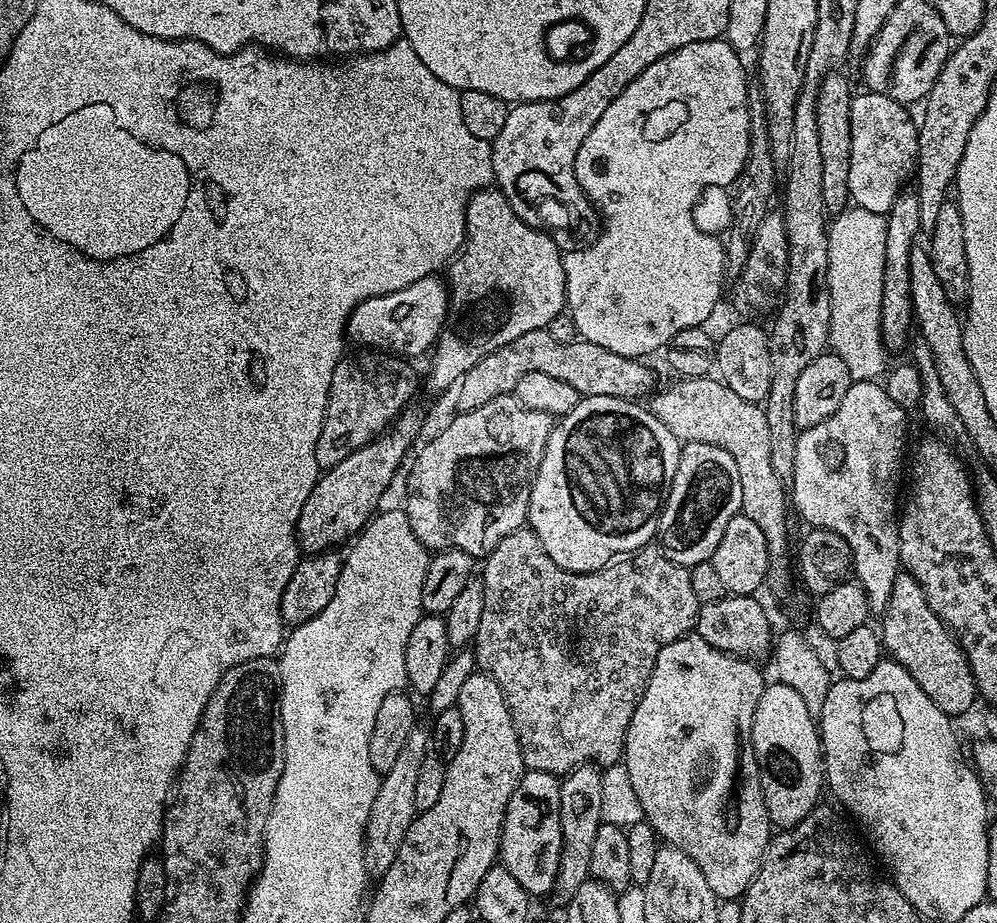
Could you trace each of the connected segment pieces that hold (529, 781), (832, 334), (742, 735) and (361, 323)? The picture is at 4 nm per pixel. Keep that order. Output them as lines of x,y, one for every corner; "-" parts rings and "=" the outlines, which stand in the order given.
528,770
521,776
502,822
499,863
526,890
529,897
544,896
556,886
556,875
562,858
562,818
560,817
560,780
542,770
=
849,206
843,212
835,213
834,219
828,224
828,293
830,294
830,330
828,331
828,348
835,352
842,362
850,370
853,381
876,380
883,377
886,372
884,368
884,356
886,357
886,344
882,339
882,329
880,327
880,311
882,310
882,274
884,273
884,230
883,227
872,228
874,215
869,210
=
695,634
662,646
624,739
622,762
630,770
630,783
642,802
644,820
665,845
694,858
721,901
743,897
774,835
760,785
760,765
751,746
740,745
740,740
751,737
754,710
766,687
766,679
756,667
753,661
718,650
=
439,275
425,276
424,279
411,284
409,288
403,288
397,292
391,292
385,296
375,296
369,300
363,300
348,316
346,336
364,350
375,350
395,354
401,358
413,358
429,351
439,341
440,332
448,319
448,290
443,279

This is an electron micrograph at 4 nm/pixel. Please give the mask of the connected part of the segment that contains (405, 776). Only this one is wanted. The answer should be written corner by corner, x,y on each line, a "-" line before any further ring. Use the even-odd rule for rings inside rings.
417,726
410,730
406,743
398,753
398,759
390,770
383,772
378,786
378,794
370,808
369,820
364,830
364,860
368,871
372,874
382,874
396,860
398,846
402,846
402,838
406,830
410,830
412,821
418,813
414,806
414,785
418,778
422,762
430,755
430,732
427,727

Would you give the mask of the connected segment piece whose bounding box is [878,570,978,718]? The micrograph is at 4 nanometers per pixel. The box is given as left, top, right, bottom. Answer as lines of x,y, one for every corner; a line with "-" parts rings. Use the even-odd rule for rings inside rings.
901,570
894,578
890,600
886,602
881,620
884,621
878,624
878,631
883,651
903,668
910,670
910,678
922,686
926,698
930,698
930,702
934,702
939,710
951,718
958,718
963,712
970,711
972,703
978,700
970,662
955,636
940,621
938,614
930,610
922,594
922,586
914,582
909,572

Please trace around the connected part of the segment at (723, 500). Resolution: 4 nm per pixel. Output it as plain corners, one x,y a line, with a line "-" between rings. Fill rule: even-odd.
706,442
684,444
680,449
678,470
674,470
672,484
660,509
659,547
675,564
691,566
711,560
730,518
741,515
741,506
742,485
734,458
730,458
726,450

